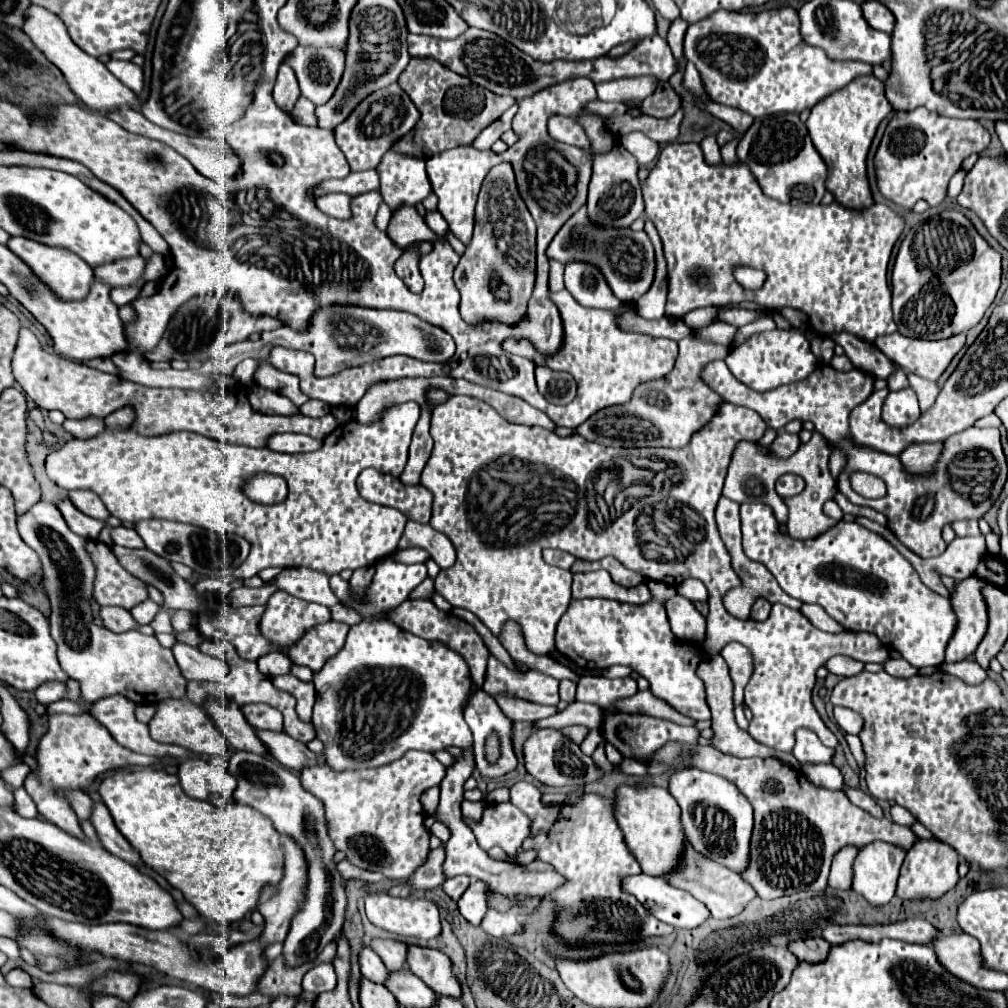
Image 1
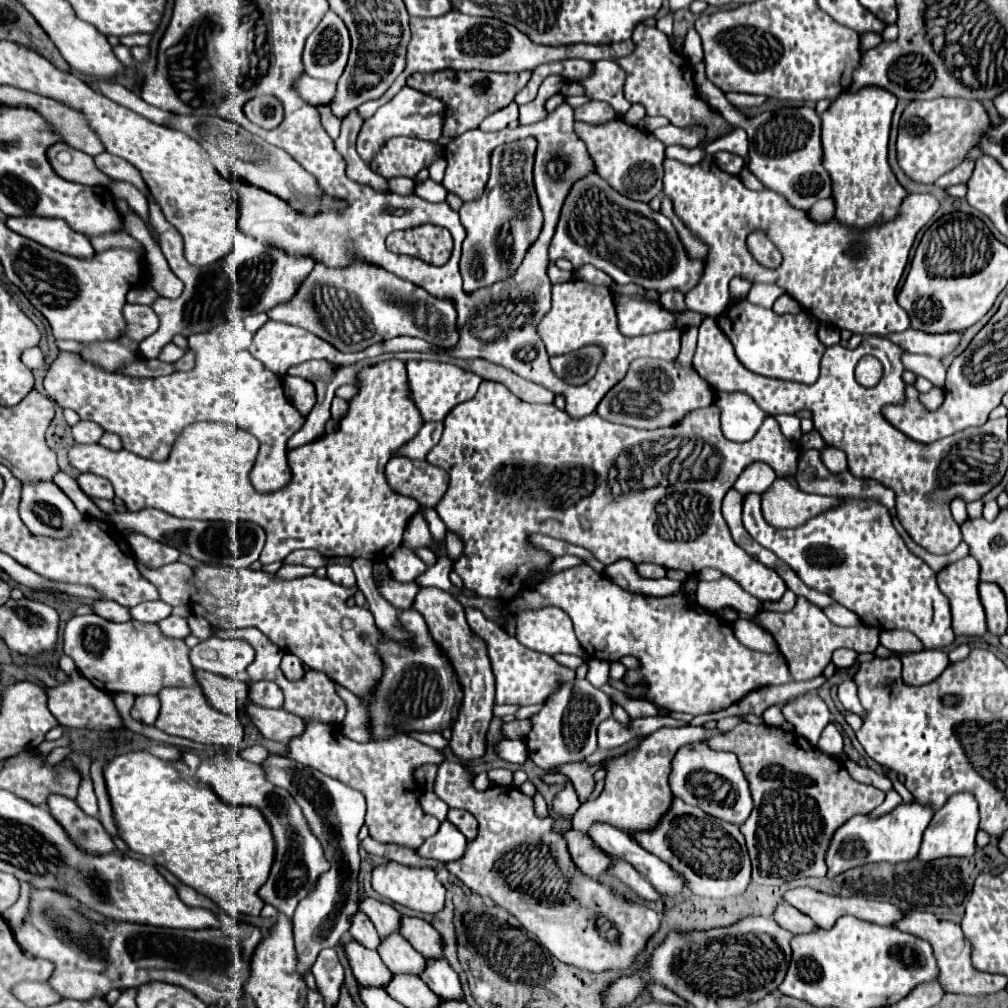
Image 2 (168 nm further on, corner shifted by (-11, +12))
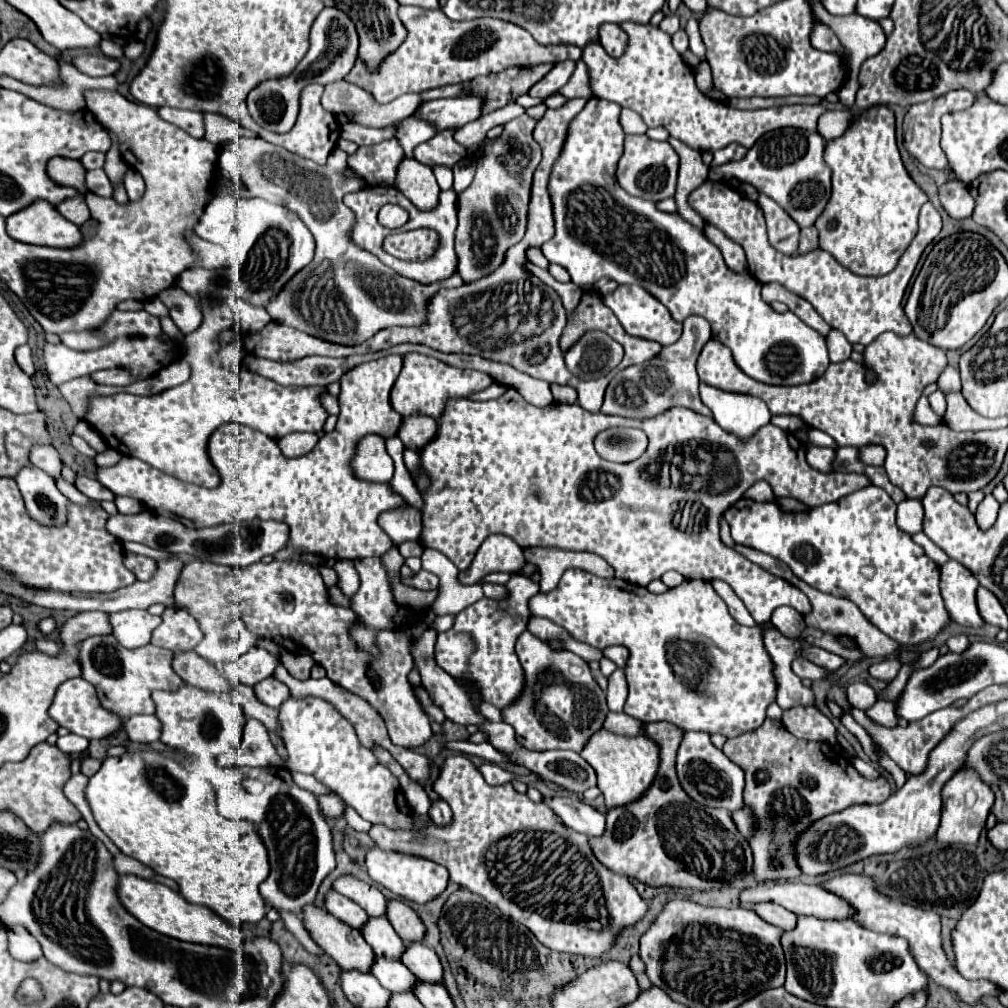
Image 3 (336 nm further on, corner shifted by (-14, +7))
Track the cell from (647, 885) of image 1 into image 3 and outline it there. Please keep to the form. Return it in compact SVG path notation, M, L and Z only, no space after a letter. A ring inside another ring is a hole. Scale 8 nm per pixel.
M556 796L544 802L562 818L568 828L576 832L594 838L602 834L602 830L606 830L606 816L574 796Z

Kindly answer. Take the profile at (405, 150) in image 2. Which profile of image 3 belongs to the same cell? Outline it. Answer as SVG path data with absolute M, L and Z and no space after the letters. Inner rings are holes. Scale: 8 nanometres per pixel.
M392 138L376 146L360 146L358 152L350 156L350 168L362 174L370 186L394 186L404 156L402 144Z

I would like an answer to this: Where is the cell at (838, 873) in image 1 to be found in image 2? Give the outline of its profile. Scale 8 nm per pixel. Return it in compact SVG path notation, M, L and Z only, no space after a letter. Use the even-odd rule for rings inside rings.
M891 789L891 791L887 791L887 799L871 813L871 815L875 815L875 817L881 817L883 813L889 813L891 809L895 809L897 805L901 805L901 795L895 791L895 789Z

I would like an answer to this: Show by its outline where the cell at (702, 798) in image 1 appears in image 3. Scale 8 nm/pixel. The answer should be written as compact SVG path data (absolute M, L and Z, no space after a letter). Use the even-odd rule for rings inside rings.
M706 732L684 734L684 740L676 756L676 774L686 794L690 794L690 798L694 798L698 804L710 808L726 808L728 812L744 808L744 798L742 798L744 770L730 758L726 758L726 754L712 744Z

